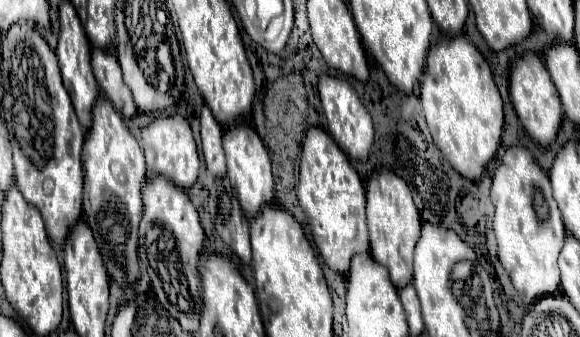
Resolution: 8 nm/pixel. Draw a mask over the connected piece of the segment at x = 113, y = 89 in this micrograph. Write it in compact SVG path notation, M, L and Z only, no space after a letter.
M101 48L91 50L91 64L93 64L93 74L103 90L103 94L115 104L115 108L125 114L125 116L135 116L137 108L131 96L131 90L123 82L123 74L119 68L119 60Z

